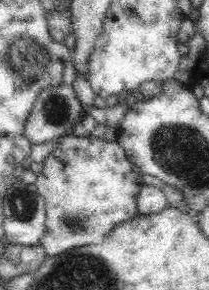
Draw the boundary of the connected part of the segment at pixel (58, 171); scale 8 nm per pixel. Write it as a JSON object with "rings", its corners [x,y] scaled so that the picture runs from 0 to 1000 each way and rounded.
{"rings":[[[344,459],[311,466],[278,510],[263,510],[206,552],[206,586],[177,603],[172,648],[220,700],[215,800],[187,845],[225,886],[282,879],[416,841],[474,845],[541,783],[646,755],[660,731],[660,676],[679,621],[665,579],[646,576],[560,486],[502,486],[498,476],[397,469],[378,476]]]}

